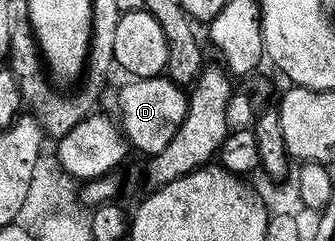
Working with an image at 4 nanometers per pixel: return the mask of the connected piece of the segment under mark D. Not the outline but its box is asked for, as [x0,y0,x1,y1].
[116,75,189,157]

